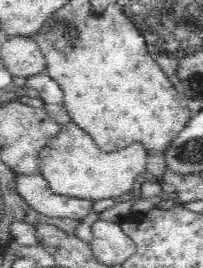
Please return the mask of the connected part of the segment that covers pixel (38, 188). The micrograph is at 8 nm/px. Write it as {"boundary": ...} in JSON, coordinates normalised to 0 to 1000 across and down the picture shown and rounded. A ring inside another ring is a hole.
{"boundary":[[[202,642],[158,657],[79,653],[84,716],[148,776],[256,813],[409,813],[458,780],[463,754],[369,731],[305,731],[246,701]]]}

